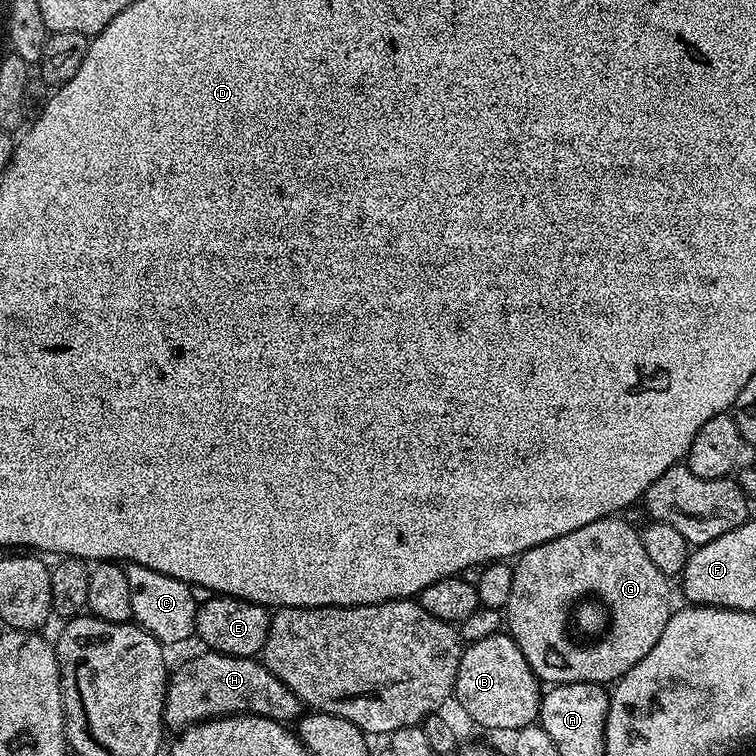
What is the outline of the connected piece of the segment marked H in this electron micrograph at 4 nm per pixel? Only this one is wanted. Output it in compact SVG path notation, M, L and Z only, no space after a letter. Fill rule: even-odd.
M211 650L188 660L168 677L164 699L165 729L183 730L193 724L215 720L217 716L265 716L281 722L295 722L302 715L298 694L294 694L259 659L251 656L227 656Z

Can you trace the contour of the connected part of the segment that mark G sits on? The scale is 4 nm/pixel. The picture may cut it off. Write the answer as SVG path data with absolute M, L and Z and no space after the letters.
M619 515L603 516L600 520L590 522L586 526L578 526L578 530L570 530L566 534L562 534L558 538L554 538L550 542L542 542L538 546L534 546L530 550L526 550L515 561L512 569L512 577L514 578L514 586L510 586L510 602L506 609L506 628L510 633L513 642L518 646L518 650L522 650L522 654L526 658L526 662L530 662L530 670L536 675L537 680L543 682L548 686L555 686L557 684L577 684L578 682L586 682L587 684L603 684L605 686L611 685L613 682L620 679L629 672L635 664L642 662L642 658L646 658L646 654L650 654L650 650L654 650L654 646L658 642L658 638L662 638L662 630L666 630L666 622L670 615L670 607L668 608L668 584L670 584L669 577L662 574L662 570L658 570L658 566L654 566L654 562L650 562L650 557L646 555L646 549L642 546L642 538L639 531L635 527L627 524Z

